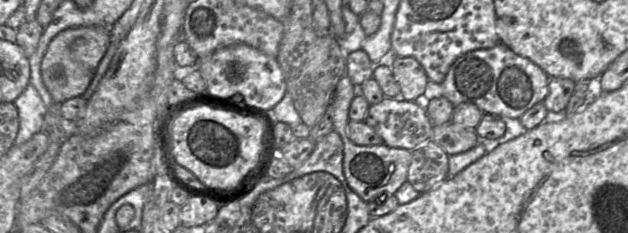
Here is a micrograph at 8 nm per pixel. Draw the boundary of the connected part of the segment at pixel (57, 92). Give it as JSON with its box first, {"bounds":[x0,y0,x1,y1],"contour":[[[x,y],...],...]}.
{"bounds":[40,26,110,103],"contour":[[[101,26],[72,27],[57,34],[48,45],[40,71],[45,87],[54,103],[82,96],[110,45],[109,28]]]}

